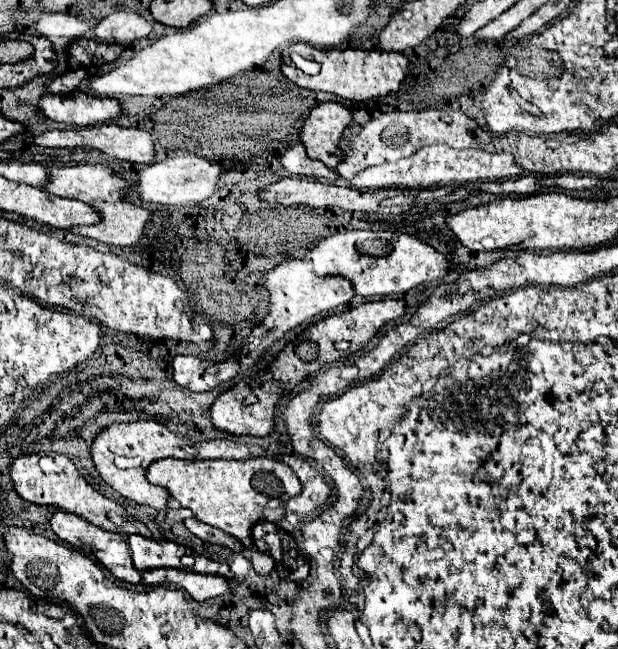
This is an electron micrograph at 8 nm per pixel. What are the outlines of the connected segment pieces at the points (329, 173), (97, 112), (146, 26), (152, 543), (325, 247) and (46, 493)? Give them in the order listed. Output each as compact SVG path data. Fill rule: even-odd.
M296 144L292 148L288 148L282 156L282 166L284 170L288 170L290 174L298 174L298 176L306 176L306 178L314 178L314 180L324 180L324 182L332 182L338 178L338 172L328 168L324 162L320 160L312 160L306 154L306 148L302 144Z
M80 90L72 92L70 96L44 96L40 100L40 108L44 116L54 122L74 124L82 128L110 122L122 114L122 106L118 100L96 98Z
M120 10L102 18L100 24L94 28L94 34L100 42L128 44L132 40L146 38L152 32L152 28L152 22L146 20L142 14Z
M130 534L128 544L136 570L182 568L180 558L188 554L186 546L182 544L174 544L170 540L152 540L140 534Z
M392 230L338 232L320 240L320 244L316 244L308 258L314 264L316 274L346 276L348 280L352 280L356 294L368 298L408 292L428 280L446 278L446 274L450 272L450 262L430 244L418 240L416 236Z
M55 452L18 456L14 460L14 464L10 466L10 476L12 476L16 492L24 500L28 500L32 504L40 504L40 506L56 506L66 512L74 512L102 530L106 530L110 526L108 512L94 512L94 502L104 502L106 498L102 494L98 494L84 480L84 476L78 472L78 468L68 460L68 457Z

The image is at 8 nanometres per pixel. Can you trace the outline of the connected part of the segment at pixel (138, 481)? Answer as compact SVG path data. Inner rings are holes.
M132 422L132 424L112 424L98 434L92 444L92 460L102 476L102 480L120 492L124 498L134 500L136 504L150 506L154 510L168 510L170 492L160 486L152 486L146 478L148 466L160 458L200 458L198 446L190 440L178 438L164 424L150 422Z

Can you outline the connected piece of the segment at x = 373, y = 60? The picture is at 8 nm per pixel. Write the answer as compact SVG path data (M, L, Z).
M296 44L294 48L290 48L294 52L300 52L306 58L318 60L322 64L322 70L316 76L304 74L300 68L296 68L296 64L290 60L290 54L286 52L284 56L284 64L282 64L282 74L286 74L286 78L290 82L294 82L300 88L306 90L322 90L322 92L330 92L336 94L340 98L346 100L370 100L370 98L382 98L388 94L396 94L402 84L406 82L406 78L410 76L410 60L400 54L400 52L382 52L382 50L356 50L356 48L346 48L346 50L314 50L308 44Z

